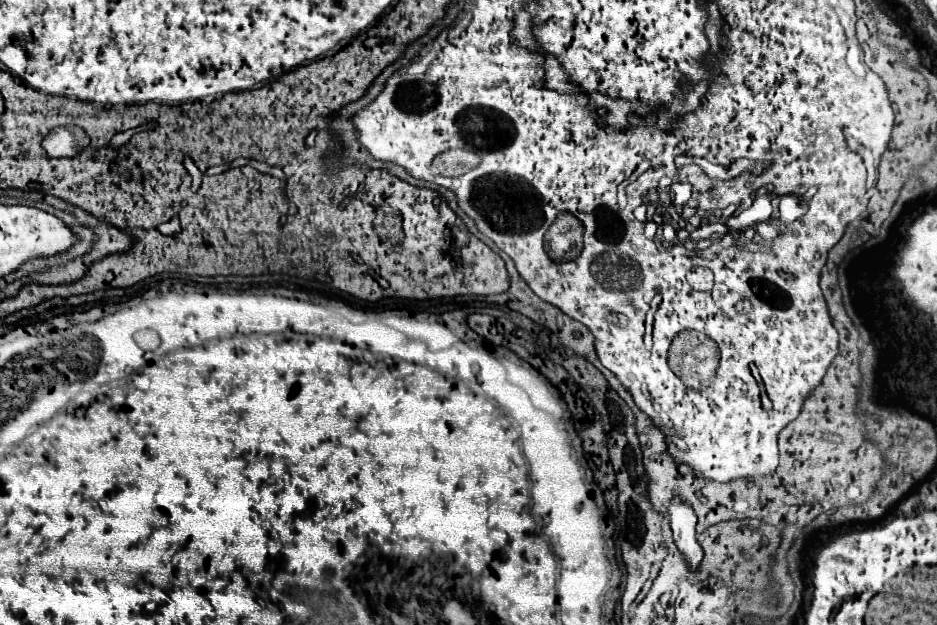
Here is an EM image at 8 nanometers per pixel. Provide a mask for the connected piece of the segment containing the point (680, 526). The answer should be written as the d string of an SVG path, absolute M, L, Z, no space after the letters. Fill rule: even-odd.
M670 500L670 526L674 532L674 542L680 548L680 552L684 554L684 558L688 560L688 566L692 570L698 568L700 560L702 560L702 548L696 542L696 512L692 512L688 502L680 502L680 500Z

